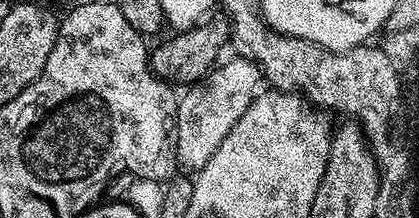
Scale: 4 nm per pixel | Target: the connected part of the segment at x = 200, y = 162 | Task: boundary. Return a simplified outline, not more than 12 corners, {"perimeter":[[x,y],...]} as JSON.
{"perimeter":[[231,57],[188,86],[175,157],[197,173],[260,90],[254,61]]}

